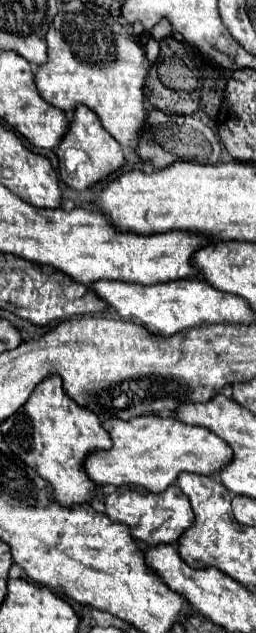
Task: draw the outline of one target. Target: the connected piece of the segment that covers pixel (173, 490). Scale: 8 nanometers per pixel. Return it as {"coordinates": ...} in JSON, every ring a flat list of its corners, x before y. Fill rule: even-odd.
{"coordinates":[[170,485,160,493,152,493,140,487,118,487,114,493,106,495,106,515,112,521,126,523,130,527,132,537,144,541,146,545,176,543,182,531,186,531,194,521,190,501,178,485]]}

